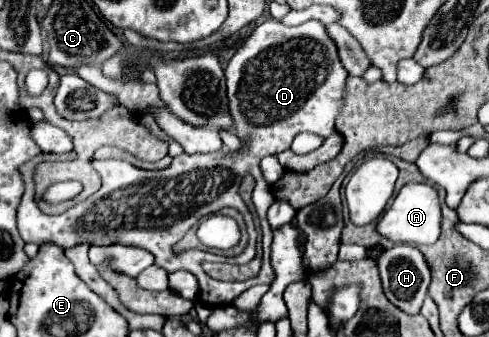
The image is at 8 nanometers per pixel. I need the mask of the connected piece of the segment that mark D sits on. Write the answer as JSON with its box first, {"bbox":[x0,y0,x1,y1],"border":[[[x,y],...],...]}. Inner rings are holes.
{"bbox":[17,19,349,307],"border":[[[277,19],[263,21],[251,37],[237,49],[233,59],[225,67],[229,109],[235,121],[235,133],[245,141],[245,147],[237,153],[227,153],[217,167],[209,169],[205,155],[177,155],[171,165],[159,171],[137,169],[127,161],[119,159],[93,159],[93,169],[101,175],[101,189],[87,197],[83,203],[67,209],[61,215],[45,215],[35,203],[35,181],[33,173],[43,159],[75,159],[75,153],[43,153],[21,167],[25,179],[25,195],[17,211],[17,227],[25,243],[53,243],[63,249],[73,245],[113,245],[123,243],[129,247],[141,247],[155,257],[155,265],[165,271],[185,269],[193,273],[199,281],[199,301],[209,307],[229,305],[245,289],[257,283],[271,283],[275,271],[271,267],[271,231],[263,229],[263,267],[255,279],[241,283],[215,281],[203,270],[203,261],[218,254],[201,250],[187,250],[181,255],[171,253],[171,247],[187,233],[203,213],[215,213],[223,207],[235,207],[243,203],[239,197],[239,185],[245,175],[261,181],[259,161],[267,155],[277,155],[289,149],[291,141],[299,133],[315,133],[319,137],[329,137],[335,131],[335,117],[339,115],[345,101],[345,83],[349,73],[345,71],[337,47],[329,35],[325,35],[325,25],[319,21],[307,21],[297,27],[287,27]]]}

